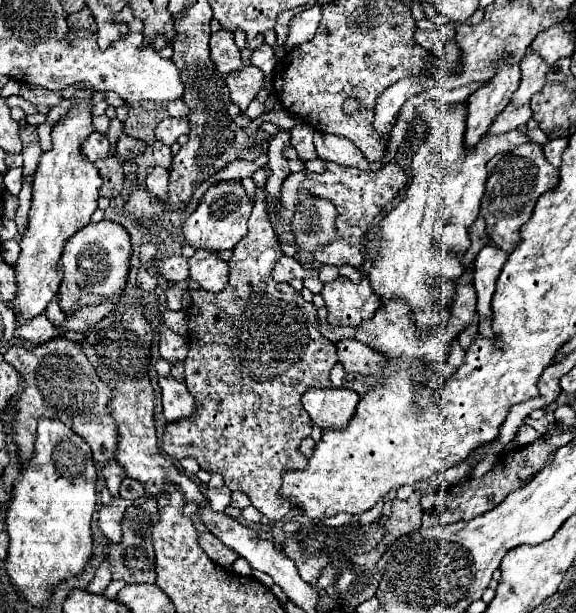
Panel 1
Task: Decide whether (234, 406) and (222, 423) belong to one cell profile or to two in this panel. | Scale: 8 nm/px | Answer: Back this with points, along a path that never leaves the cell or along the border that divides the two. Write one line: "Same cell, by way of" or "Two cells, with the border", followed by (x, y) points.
Same cell, by way of (225, 416)

